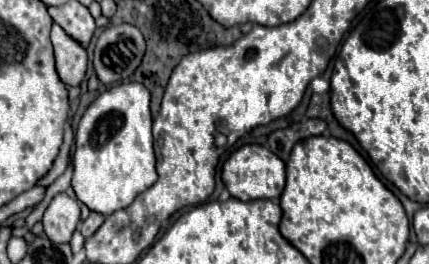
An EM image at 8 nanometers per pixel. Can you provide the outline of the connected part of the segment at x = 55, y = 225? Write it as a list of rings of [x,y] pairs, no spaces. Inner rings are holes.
[[[60,193],[48,205],[42,225],[44,225],[44,233],[50,241],[68,243],[78,221],[80,221],[78,201],[74,197],[68,197],[66,193]]]

